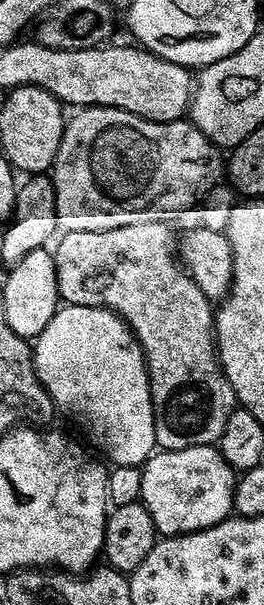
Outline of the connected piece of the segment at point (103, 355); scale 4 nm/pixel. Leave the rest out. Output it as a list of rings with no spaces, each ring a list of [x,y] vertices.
[[[64,304],[59,307],[58,314],[59,317],[52,318],[34,339],[32,359],[38,380],[52,397],[57,411],[61,415],[69,414],[88,433],[89,440],[101,450],[99,453],[112,466],[143,467],[157,449],[157,444],[148,369],[138,340],[131,328],[113,310],[105,310],[102,306]]]

